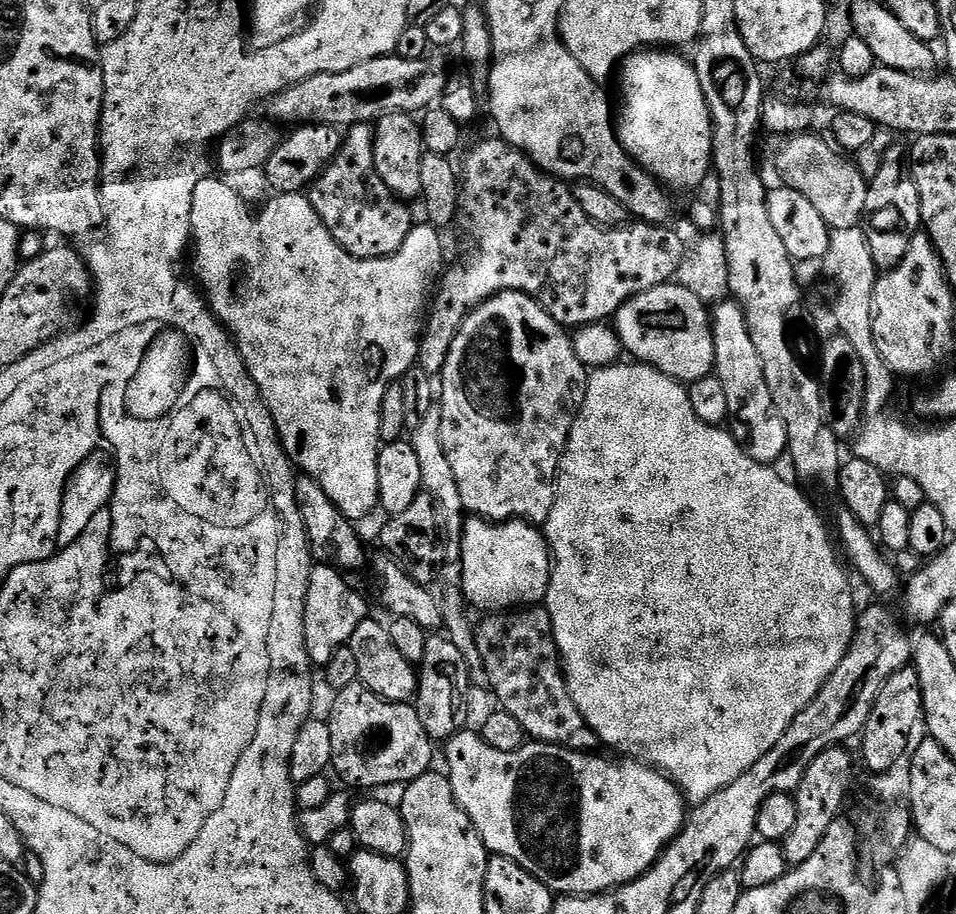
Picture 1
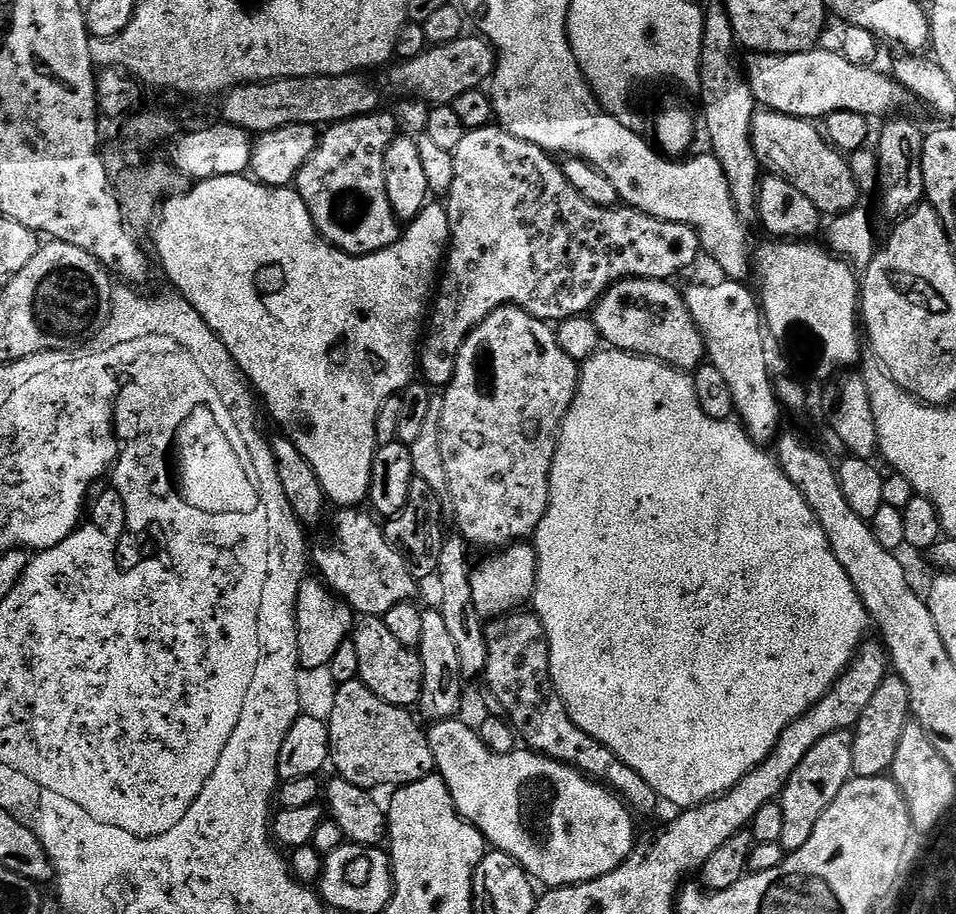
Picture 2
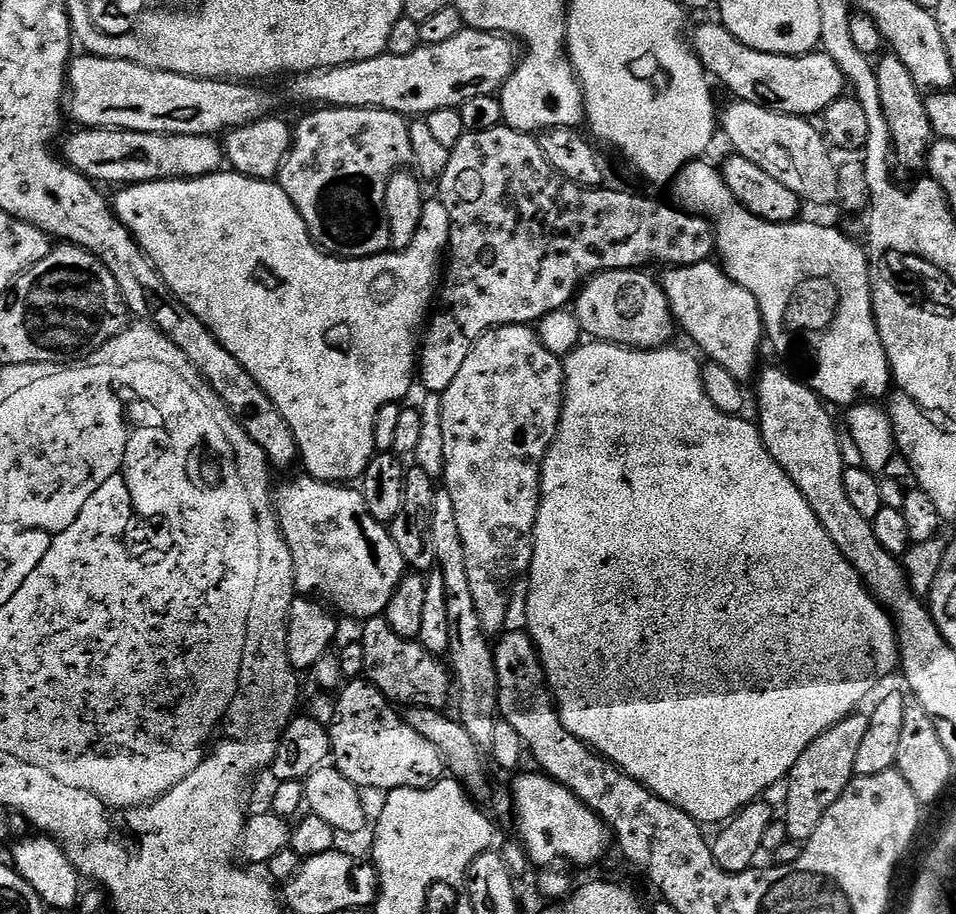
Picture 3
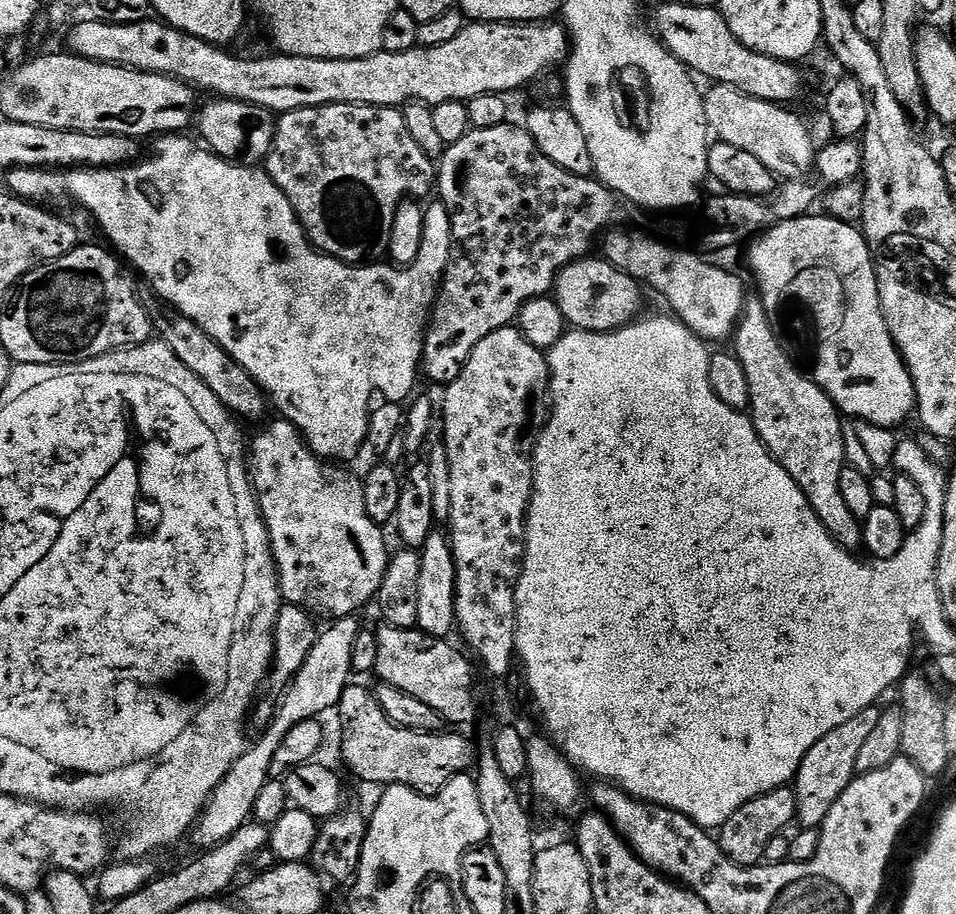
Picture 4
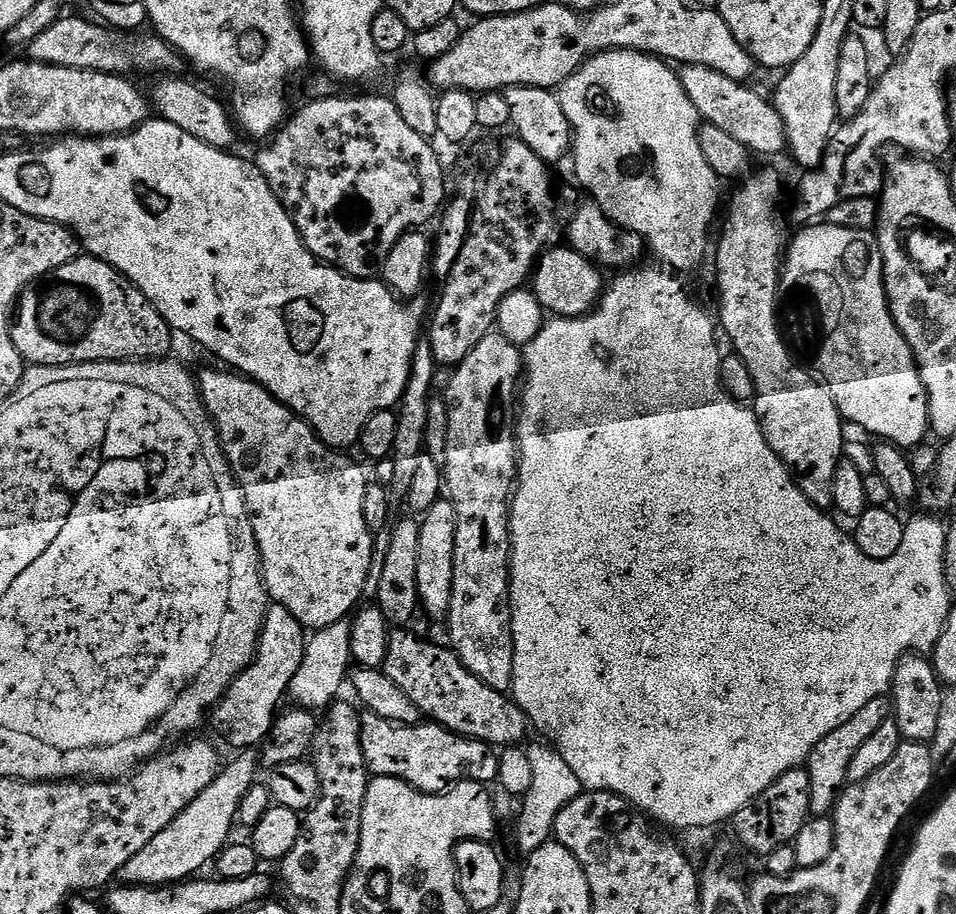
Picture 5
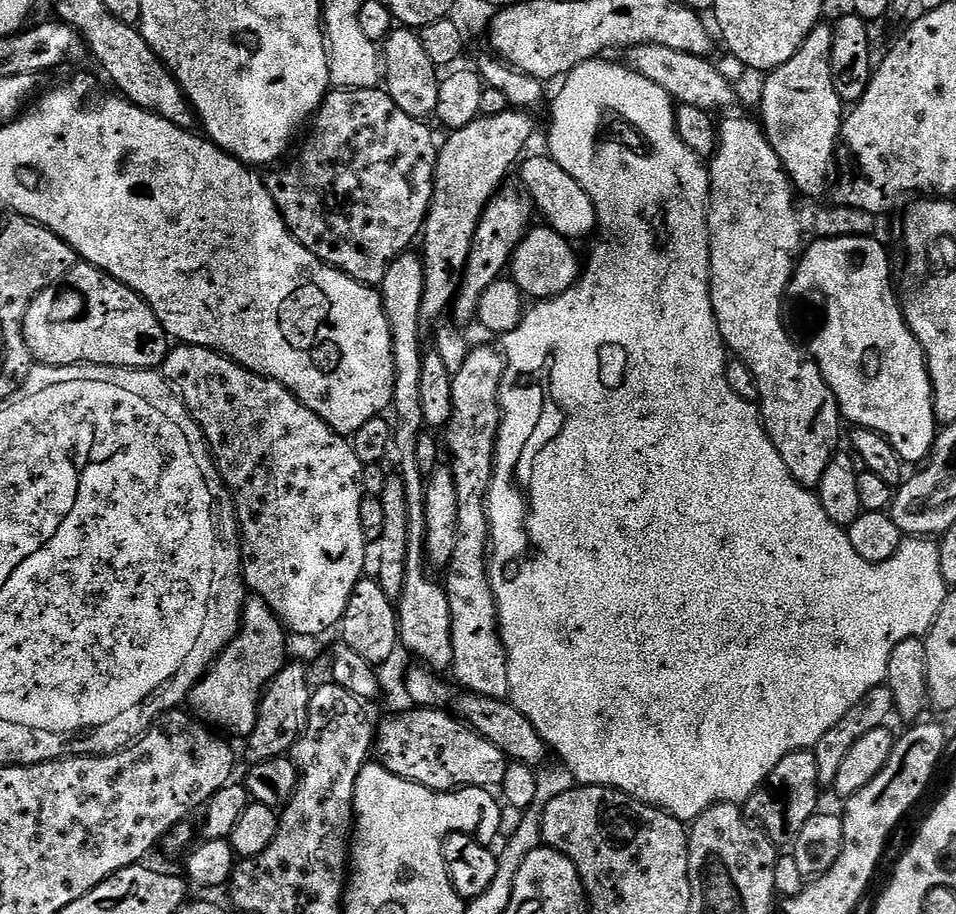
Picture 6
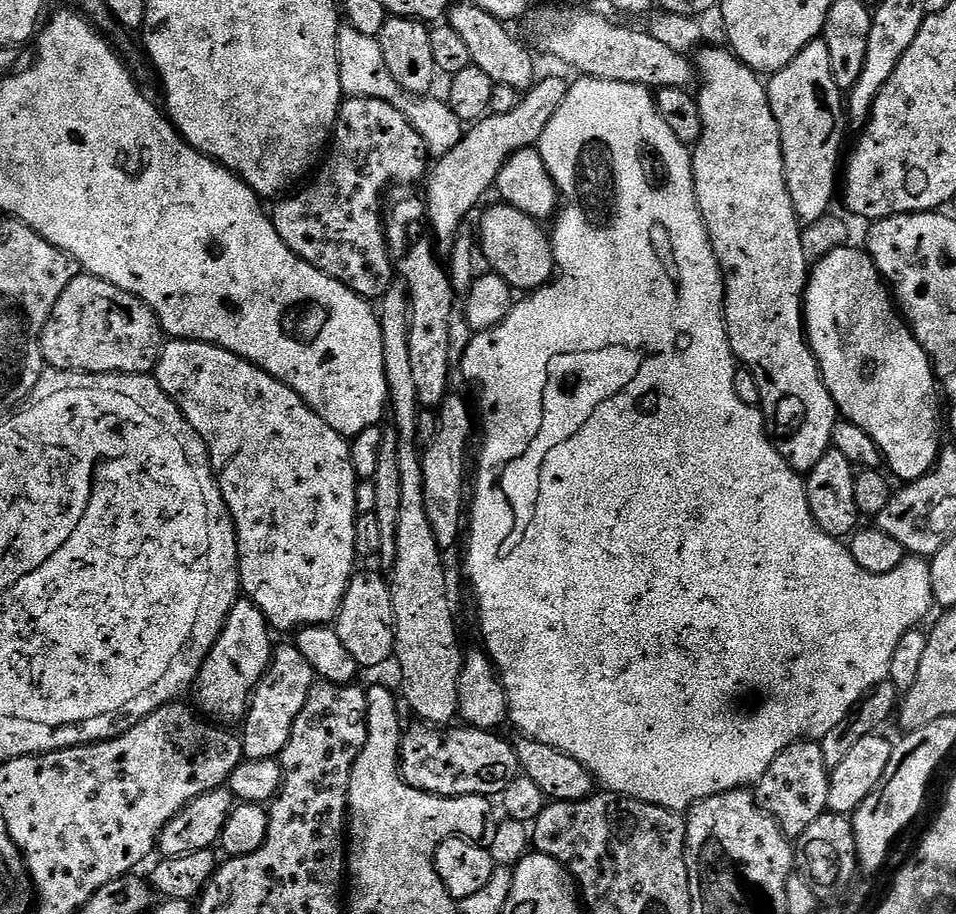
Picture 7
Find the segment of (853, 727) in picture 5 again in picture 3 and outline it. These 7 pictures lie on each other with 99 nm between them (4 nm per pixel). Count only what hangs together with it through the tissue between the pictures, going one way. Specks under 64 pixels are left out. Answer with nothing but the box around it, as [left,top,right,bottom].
[782,715,869,842]

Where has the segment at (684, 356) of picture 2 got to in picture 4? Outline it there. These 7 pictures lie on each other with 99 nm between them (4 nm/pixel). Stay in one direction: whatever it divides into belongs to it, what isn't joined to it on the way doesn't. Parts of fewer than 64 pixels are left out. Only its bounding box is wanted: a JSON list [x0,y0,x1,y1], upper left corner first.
[554,258,644,332]

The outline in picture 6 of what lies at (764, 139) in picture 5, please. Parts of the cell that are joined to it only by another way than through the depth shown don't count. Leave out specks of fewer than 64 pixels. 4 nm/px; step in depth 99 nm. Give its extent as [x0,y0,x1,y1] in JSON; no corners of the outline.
[626,44,736,114]

